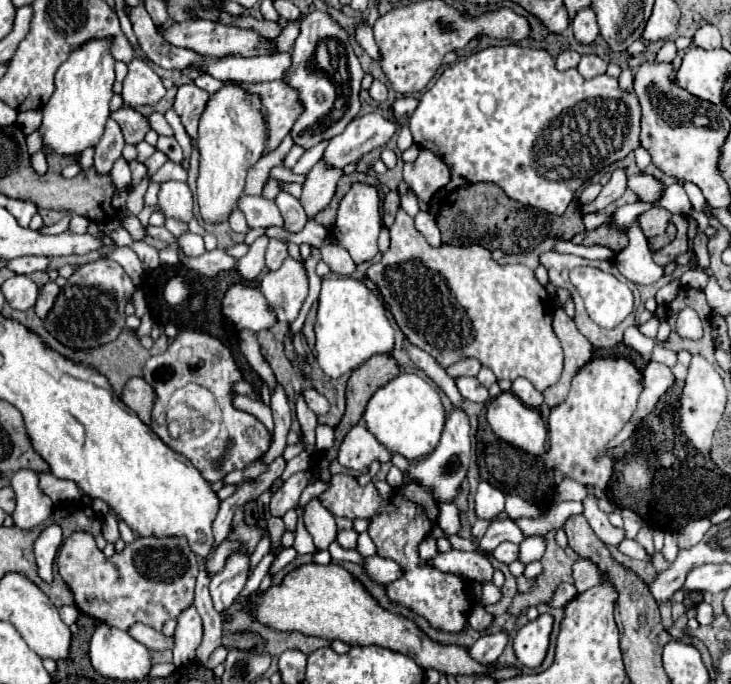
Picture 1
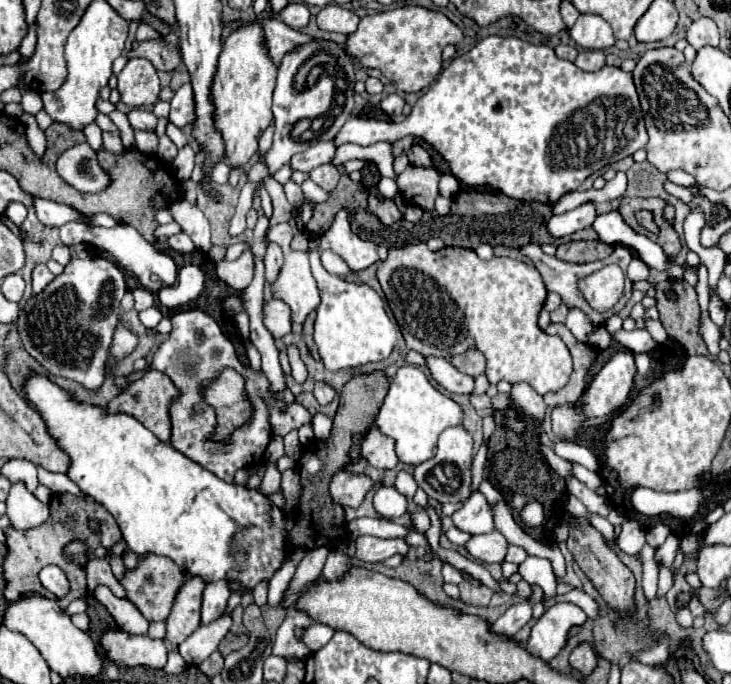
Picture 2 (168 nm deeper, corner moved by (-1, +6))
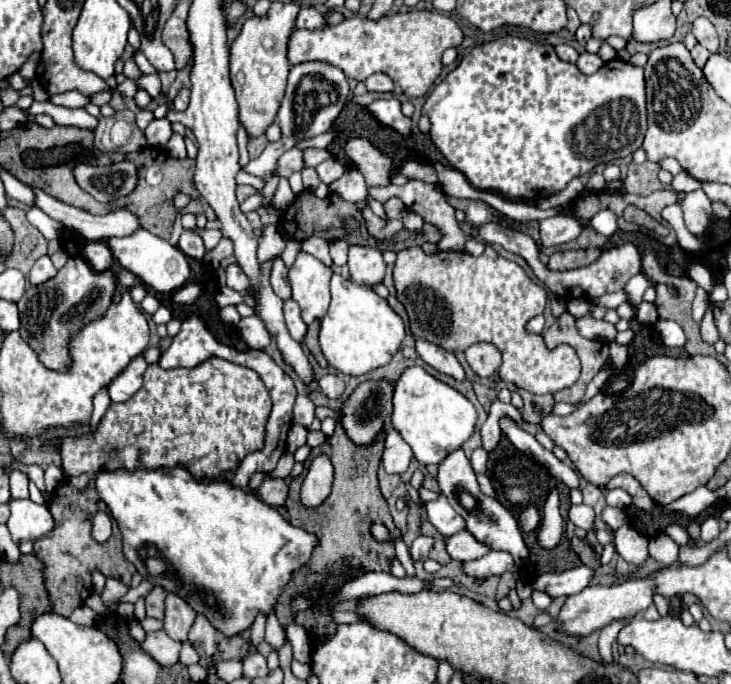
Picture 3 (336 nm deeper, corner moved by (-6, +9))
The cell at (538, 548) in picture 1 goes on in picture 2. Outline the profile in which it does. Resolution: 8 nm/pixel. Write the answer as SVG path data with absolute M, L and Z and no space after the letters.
M509 546L507 554L505 554L505 562L513 562L513 564L521 564L527 558L527 552L519 546Z

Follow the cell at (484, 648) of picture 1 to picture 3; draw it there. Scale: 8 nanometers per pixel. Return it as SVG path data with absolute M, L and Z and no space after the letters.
M586 565L568 569L568 571L562 571L562 573L544 573L544 575L538 575L532 581L532 589L534 591L544 591L550 597L574 595L574 593L582 591L588 585L592 573L594 571Z

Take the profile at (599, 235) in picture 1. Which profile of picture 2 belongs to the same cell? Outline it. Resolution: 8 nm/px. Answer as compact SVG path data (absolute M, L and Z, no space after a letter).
M569 242L569 244L561 244L557 248L557 258L565 260L565 262L573 262L573 264L585 264L585 262L593 262L593 260L603 260L613 252L613 246L603 244L603 242Z

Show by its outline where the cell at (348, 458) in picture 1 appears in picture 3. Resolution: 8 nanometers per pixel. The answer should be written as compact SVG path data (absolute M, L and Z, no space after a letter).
M388 429L386 433L386 443L384 443L384 453L382 453L382 465L388 473L402 475L408 469L408 463L412 459L412 449L410 445L402 439L402 435L396 429Z

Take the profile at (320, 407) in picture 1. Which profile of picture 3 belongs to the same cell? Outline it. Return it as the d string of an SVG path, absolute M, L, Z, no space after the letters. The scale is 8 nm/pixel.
M326 373L324 377L320 377L318 383L320 383L320 391L328 399L338 399L344 393L344 381L336 373Z

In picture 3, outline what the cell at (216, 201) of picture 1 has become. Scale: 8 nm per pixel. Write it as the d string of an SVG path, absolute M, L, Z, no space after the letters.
M274 1L266 15L252 15L244 21L238 37L230 47L230 81L236 91L238 117L248 137L260 137L272 125L280 107L280 99L284 97L286 77L290 71L286 49L298 11L298 5Z

